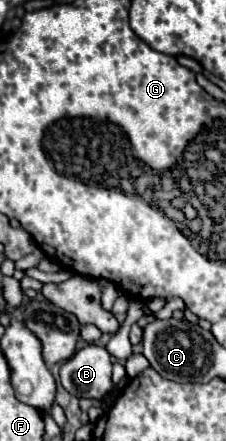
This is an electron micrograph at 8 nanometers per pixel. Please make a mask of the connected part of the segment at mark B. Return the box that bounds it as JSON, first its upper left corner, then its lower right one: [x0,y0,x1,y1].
[61,344,113,398]

